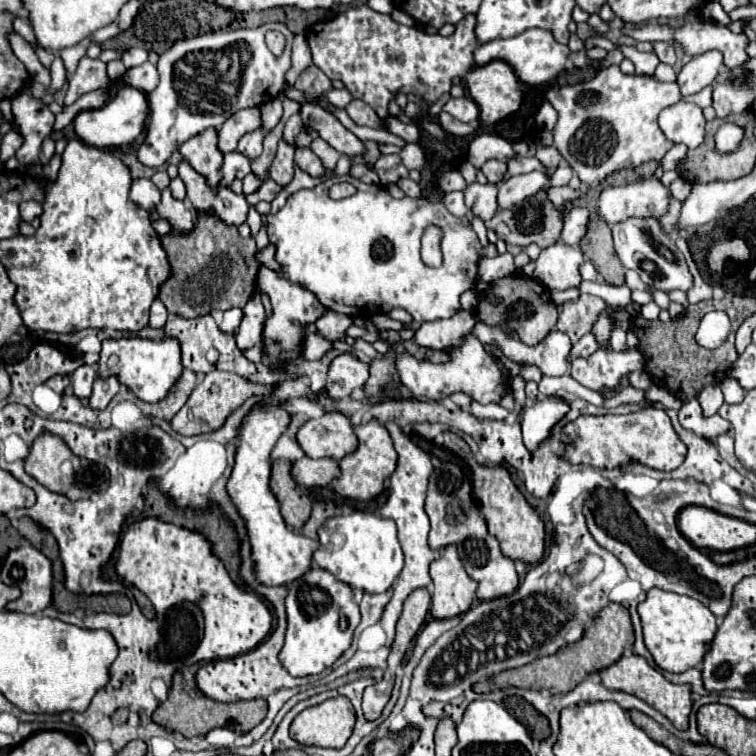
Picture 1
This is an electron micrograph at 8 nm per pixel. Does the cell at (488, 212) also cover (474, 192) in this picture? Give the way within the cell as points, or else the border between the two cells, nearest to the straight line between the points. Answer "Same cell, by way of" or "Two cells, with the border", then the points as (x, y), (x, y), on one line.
Same cell, by way of (484, 193)

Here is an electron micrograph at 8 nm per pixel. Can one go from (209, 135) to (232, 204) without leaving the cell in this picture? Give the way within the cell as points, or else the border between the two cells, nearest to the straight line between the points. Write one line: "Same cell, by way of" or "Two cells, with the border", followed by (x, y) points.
Two cells, with the border (184, 160), (196, 172), (203, 175), (209, 185), (213, 187), (220, 186)

